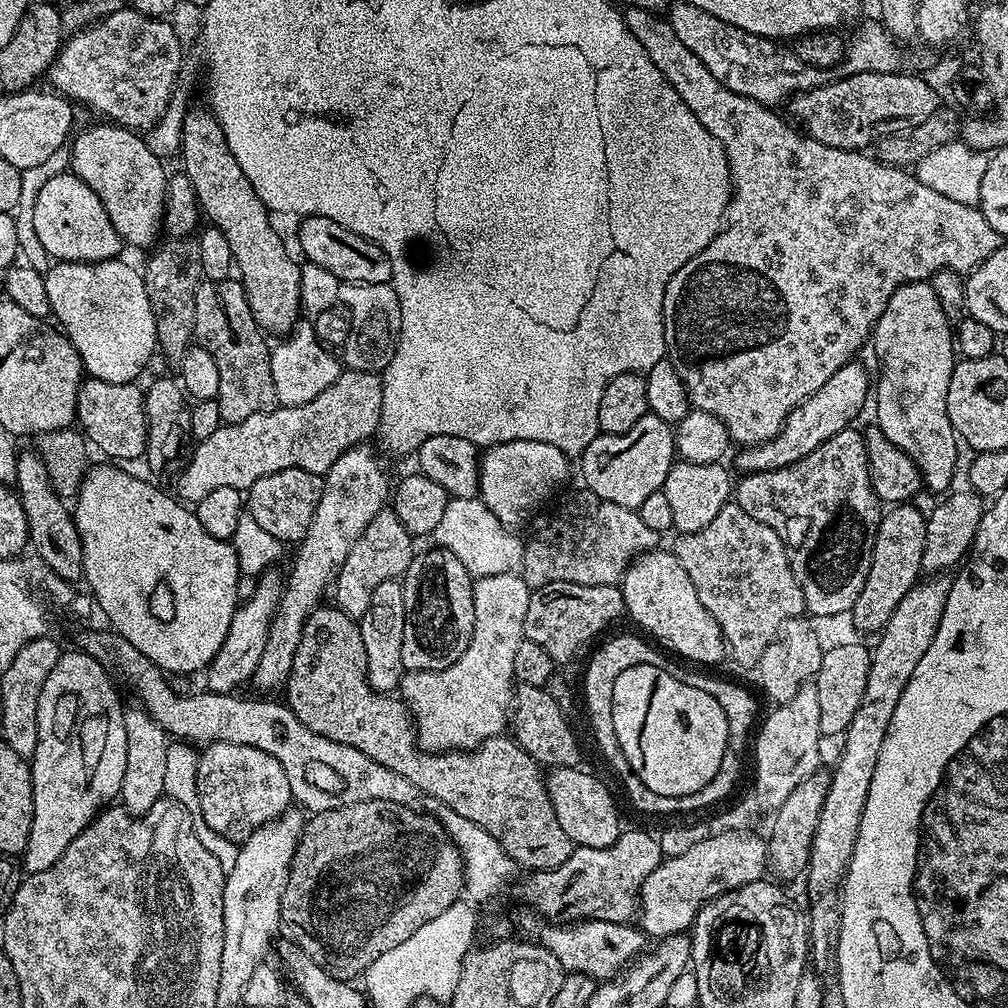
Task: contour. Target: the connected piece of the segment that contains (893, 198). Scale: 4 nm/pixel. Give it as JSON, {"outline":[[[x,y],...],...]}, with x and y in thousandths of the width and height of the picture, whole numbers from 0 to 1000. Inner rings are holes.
{"outline":[[[620,7],[617,12],[619,25],[637,42],[637,50],[645,54],[645,62],[653,65],[653,69],[673,89],[673,97],[685,105],[688,117],[704,129],[712,141],[720,149],[720,157],[726,174],[726,197],[720,207],[720,221],[715,225],[714,231],[707,236],[704,244],[696,248],[661,284],[661,296],[659,297],[659,340],[661,342],[661,356],[667,360],[669,367],[673,367],[673,373],[683,388],[686,404],[692,409],[708,411],[720,423],[722,436],[727,441],[741,442],[755,440],[764,435],[768,435],[776,427],[780,415],[793,401],[808,387],[812,387],[831,368],[834,363],[842,360],[845,353],[853,344],[862,340],[865,324],[871,319],[875,308],[879,308],[879,300],[883,300],[883,292],[891,288],[891,284],[902,282],[908,278],[924,279],[925,273],[941,266],[944,270],[959,272],[965,270],[970,263],[978,260],[986,248],[990,248],[994,241],[994,235],[982,220],[978,220],[976,211],[966,202],[946,200],[946,196],[938,196],[938,192],[931,192],[931,188],[923,188],[923,185],[916,178],[904,175],[904,170],[895,167],[886,167],[883,163],[875,163],[872,159],[856,150],[835,149],[827,145],[819,145],[812,141],[808,136],[799,134],[791,129],[781,118],[773,115],[773,110],[767,109],[763,104],[754,103],[748,97],[740,97],[736,93],[728,93],[700,65],[696,65],[696,58],[685,50],[669,34],[667,24],[658,15],[643,12],[640,8]]]}

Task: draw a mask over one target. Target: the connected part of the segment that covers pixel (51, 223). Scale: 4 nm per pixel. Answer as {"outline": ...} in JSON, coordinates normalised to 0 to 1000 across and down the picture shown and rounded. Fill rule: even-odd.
{"outline":[[[61,169],[49,175],[38,188],[34,202],[34,227],[53,259],[101,260],[120,253],[121,239],[109,220],[97,192],[70,170]]]}

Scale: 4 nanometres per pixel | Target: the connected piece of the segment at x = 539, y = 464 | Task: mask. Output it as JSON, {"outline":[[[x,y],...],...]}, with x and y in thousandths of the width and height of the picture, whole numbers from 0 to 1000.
{"outline":[[[498,438],[479,445],[475,453],[476,487],[475,495],[487,506],[495,516],[502,521],[512,522],[515,516],[520,516],[531,504],[536,504],[563,476],[563,460],[565,454],[554,442],[546,442],[546,438]]]}

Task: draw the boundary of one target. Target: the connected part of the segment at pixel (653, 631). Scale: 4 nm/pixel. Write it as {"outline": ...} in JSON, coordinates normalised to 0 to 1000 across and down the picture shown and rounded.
{"outline":[[[655,547],[639,549],[620,567],[617,586],[622,610],[627,610],[628,617],[633,622],[640,623],[635,625],[642,628],[648,636],[656,635],[651,637],[664,639],[672,652],[680,651],[681,654],[688,655],[683,657],[690,661],[706,661],[702,659],[710,659],[720,651],[716,625],[704,605],[700,605],[700,601],[692,597],[688,577],[685,577],[685,569],[677,565],[677,558],[673,558],[670,547]]]}

